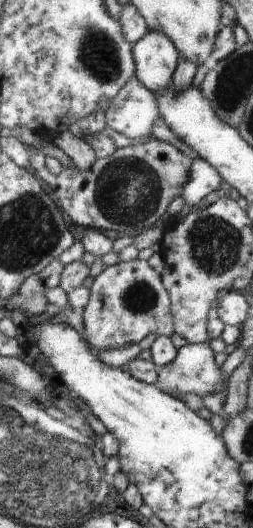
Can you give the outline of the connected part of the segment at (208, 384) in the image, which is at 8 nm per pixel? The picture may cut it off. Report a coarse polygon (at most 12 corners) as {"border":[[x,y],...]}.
{"border":[[210,342],[179,349],[160,383],[174,394],[228,393]]}

